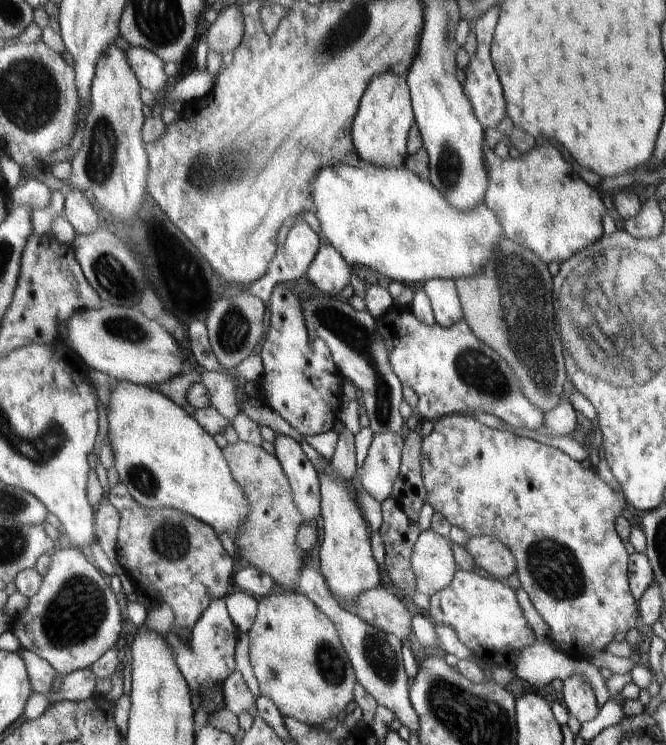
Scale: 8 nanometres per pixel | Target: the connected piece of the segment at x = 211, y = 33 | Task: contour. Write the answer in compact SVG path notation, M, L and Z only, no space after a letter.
M238 6L226 7L218 14L214 24L206 30L208 51L223 55L233 52L241 44L244 33L243 17Z

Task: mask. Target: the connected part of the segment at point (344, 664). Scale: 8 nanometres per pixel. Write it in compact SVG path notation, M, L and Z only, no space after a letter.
M275 592L257 603L257 616L247 632L249 658L252 672L258 680L262 696L270 698L283 717L290 716L310 727L321 727L330 718L336 718L346 706L355 700L354 686L357 680L344 645L334 624L308 598L298 594Z

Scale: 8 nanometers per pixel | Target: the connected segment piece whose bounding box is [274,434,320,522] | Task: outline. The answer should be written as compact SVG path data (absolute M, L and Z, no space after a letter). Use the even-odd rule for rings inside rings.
M276 434L276 458L289 480L294 504L302 514L303 522L314 522L320 517L320 481L318 473L306 454L290 436Z

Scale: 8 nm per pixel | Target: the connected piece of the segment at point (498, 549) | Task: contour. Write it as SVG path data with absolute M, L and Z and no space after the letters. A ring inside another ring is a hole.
M492 536L470 537L466 550L472 554L480 571L494 579L505 579L516 572L514 554Z

